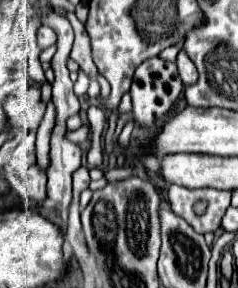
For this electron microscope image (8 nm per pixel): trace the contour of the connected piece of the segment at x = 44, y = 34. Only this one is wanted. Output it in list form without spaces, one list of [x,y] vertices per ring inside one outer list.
[[[42,26],[42,28],[38,30],[38,46],[40,46],[40,48],[48,48],[48,46],[52,46],[52,44],[56,44],[56,34],[54,34],[54,30],[48,28],[48,26]]]

